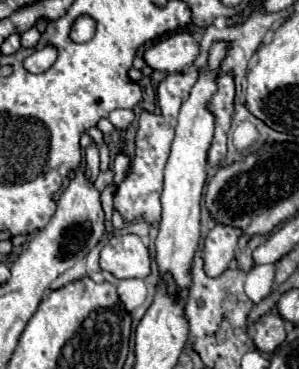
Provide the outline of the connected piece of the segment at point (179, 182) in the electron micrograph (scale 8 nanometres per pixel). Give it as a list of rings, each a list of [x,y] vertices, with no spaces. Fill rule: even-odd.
[[[216,40],[210,46],[208,64],[206,68],[200,70],[200,76],[192,86],[188,100],[182,102],[176,122],[176,138],[172,142],[172,152],[166,164],[164,192],[162,192],[162,222],[156,238],[156,262],[160,266],[160,274],[164,272],[172,274],[172,278],[180,286],[182,300],[186,298],[190,288],[190,266],[200,240],[200,200],[208,170],[208,150],[216,126],[216,116],[210,110],[210,100],[218,90],[216,80],[222,74],[222,62],[228,54],[228,48],[230,42],[226,40]]]

